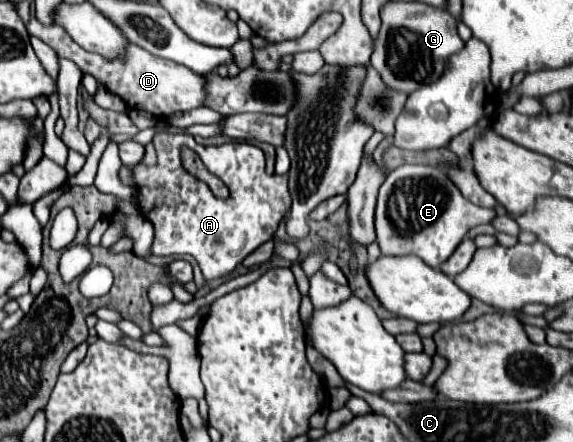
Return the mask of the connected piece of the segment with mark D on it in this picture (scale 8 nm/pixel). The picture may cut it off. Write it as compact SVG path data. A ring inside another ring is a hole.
M35 17L29 19L27 23L27 31L29 35L37 35L39 39L43 39L59 57L67 57L71 61L75 61L83 73L93 75L95 79L103 81L115 95L119 95L129 107L133 109L145 109L151 115L159 117L159 119L169 119L175 113L187 113L199 107L205 107L205 97L207 97L207 79L199 73L193 73L191 69L167 61L167 59L159 59L147 51L143 51L137 45L127 47L127 57L125 61L107 61L95 53L89 53L85 49L81 49L75 41L71 41L71 37L57 25L53 27L45 27L41 25Z

